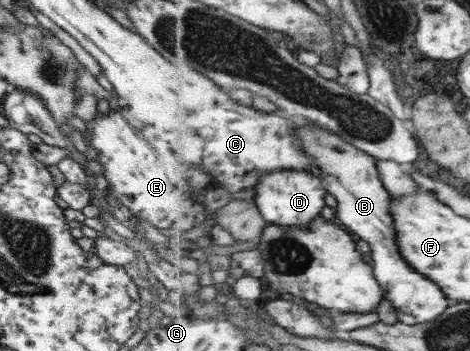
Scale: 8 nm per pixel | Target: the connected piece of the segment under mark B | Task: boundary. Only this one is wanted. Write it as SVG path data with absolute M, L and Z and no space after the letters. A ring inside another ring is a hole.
M307 125L299 127L297 132L307 154L313 155L311 158L315 160L315 164L323 168L323 179L329 185L329 192L338 200L338 221L372 245L376 276L386 289L386 297L397 309L399 321L415 325L441 317L443 311L449 309L451 301L441 286L413 269L411 262L403 256L399 246L397 222L391 214L394 196L383 185L378 161L375 161L373 155L359 149L359 146L353 145L329 128Z

